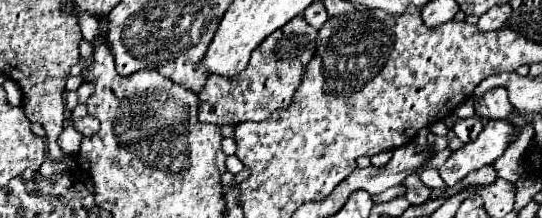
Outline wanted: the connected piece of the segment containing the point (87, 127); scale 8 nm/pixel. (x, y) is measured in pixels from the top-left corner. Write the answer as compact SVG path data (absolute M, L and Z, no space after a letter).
M85 116L85 118L81 118L81 120L75 120L73 126L75 126L75 130L81 132L83 136L93 136L93 134L97 132L97 128L99 128L99 120L95 120L93 116Z

